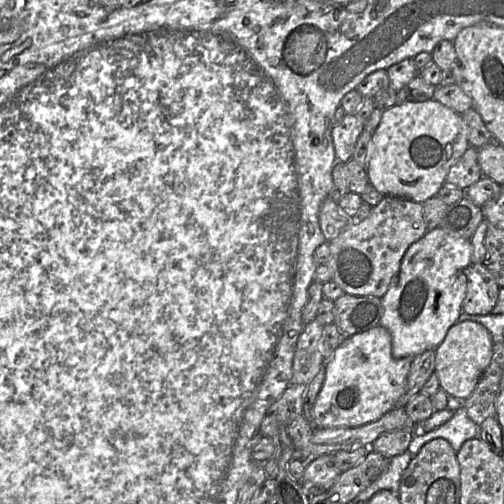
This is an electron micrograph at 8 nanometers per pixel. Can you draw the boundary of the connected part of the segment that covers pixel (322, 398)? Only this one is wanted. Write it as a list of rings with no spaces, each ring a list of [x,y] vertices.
[[[381,325],[347,337],[330,359],[324,359],[325,378],[311,408],[315,428],[352,428],[374,422],[396,407],[406,387],[412,363],[411,357],[395,359],[392,355],[392,337]]]

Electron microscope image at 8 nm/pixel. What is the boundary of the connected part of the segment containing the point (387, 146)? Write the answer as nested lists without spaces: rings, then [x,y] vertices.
[[[433,98],[396,103],[383,112],[371,136],[366,168],[369,184],[385,196],[423,203],[438,194],[450,167],[469,147],[467,125],[451,108]]]

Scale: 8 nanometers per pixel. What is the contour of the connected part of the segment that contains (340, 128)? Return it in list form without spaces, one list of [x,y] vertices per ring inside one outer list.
[[[346,114],[343,120],[333,126],[331,135],[335,155],[338,161],[347,163],[352,159],[358,137],[364,123],[356,115]]]

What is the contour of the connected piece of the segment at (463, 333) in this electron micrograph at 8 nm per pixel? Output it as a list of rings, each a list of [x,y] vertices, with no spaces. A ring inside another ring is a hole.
[[[474,321],[457,322],[435,349],[435,371],[440,389],[459,400],[467,399],[493,358],[493,342],[487,328]]]

